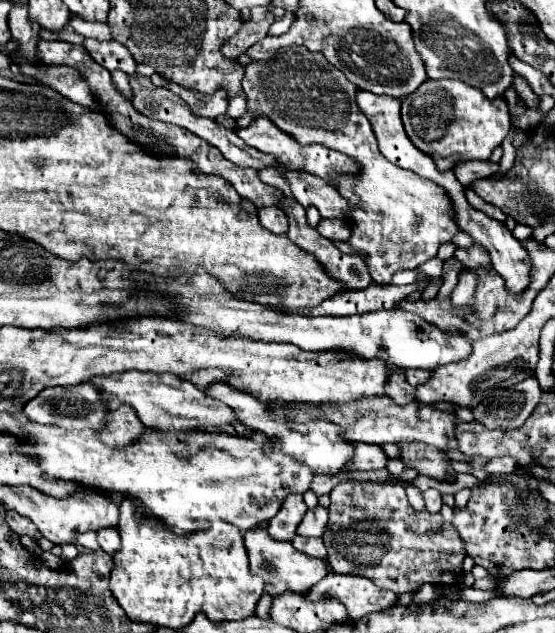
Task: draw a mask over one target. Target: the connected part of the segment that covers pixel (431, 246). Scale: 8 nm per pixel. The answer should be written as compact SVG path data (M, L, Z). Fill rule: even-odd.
M297 44L285 46L265 62L247 64L241 84L247 98L247 112L251 112L255 118L267 116L279 130L289 134L301 146L323 144L331 150L343 152L359 164L359 174L337 178L335 188L351 206L351 236L347 242L355 252L365 254L363 260L369 268L373 282L387 284L397 270L413 270L421 266L429 258L437 256L439 246L443 242L451 242L453 236L459 232L457 226L453 226L453 218L449 218L449 202L445 202L445 192L437 184L425 178L417 178L417 174L409 174L407 170L401 170L399 166L389 164L385 156L381 156L381 152L377 150L377 140L373 138L371 124L355 102L359 86L353 86L345 78L345 74L341 74L341 70L325 62L323 54L309 52L305 46Z

